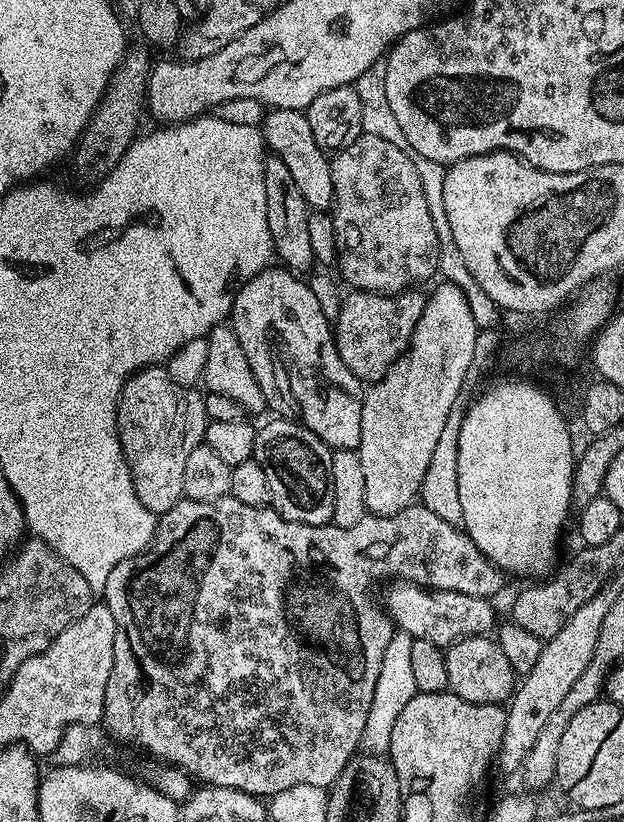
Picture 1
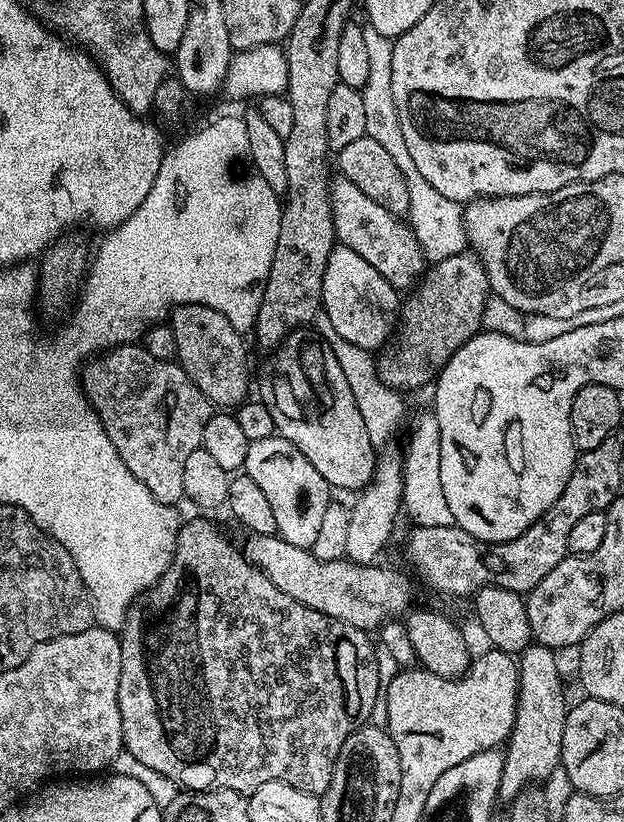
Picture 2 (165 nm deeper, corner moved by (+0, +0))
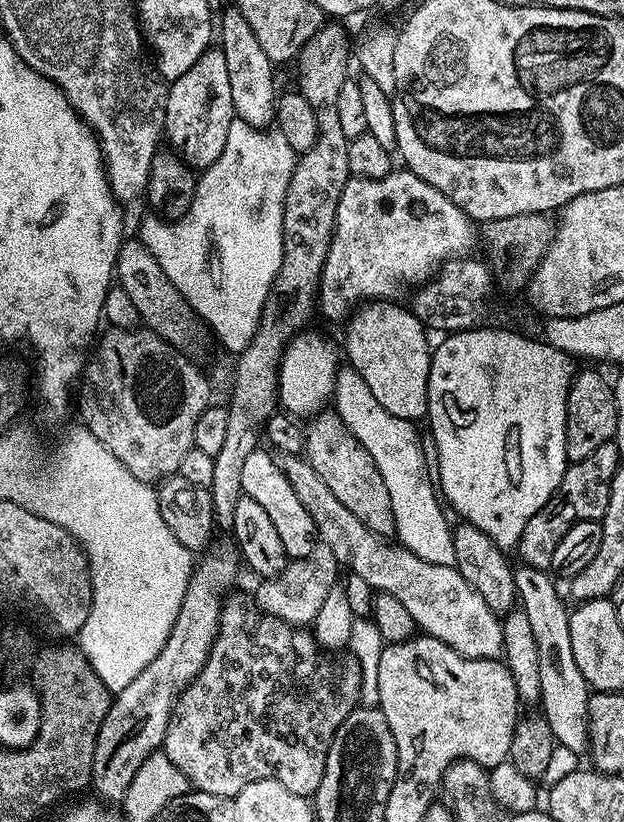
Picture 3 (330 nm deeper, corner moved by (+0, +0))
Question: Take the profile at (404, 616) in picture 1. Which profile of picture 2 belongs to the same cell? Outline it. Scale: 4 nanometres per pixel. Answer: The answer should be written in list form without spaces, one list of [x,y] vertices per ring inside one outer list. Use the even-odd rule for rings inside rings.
[[[279,534],[249,535],[242,551],[252,565],[266,574],[282,594],[290,594],[302,606],[318,610],[335,620],[346,622],[361,632],[379,630],[390,620],[403,617],[409,611],[412,588],[399,580],[390,568],[371,564],[353,564],[351,560],[319,560],[302,546],[290,546]],[[373,628],[373,629],[372,629]]]

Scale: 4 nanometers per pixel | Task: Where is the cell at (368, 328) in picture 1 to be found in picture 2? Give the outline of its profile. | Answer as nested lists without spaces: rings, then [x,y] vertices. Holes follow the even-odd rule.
[[[465,250],[462,253],[454,254],[453,257],[446,258],[445,261],[433,263],[425,271],[420,283],[411,289],[410,295],[407,297],[409,300],[405,299],[399,309],[398,335],[394,340],[396,345],[392,344],[384,353],[389,352],[376,360],[376,369],[382,382],[386,382],[386,386],[397,390],[424,388],[427,384],[431,385],[446,366],[446,362],[450,362],[453,354],[471,336],[481,331],[483,311],[486,309],[489,297],[488,275],[484,269],[484,264],[475,252]]]

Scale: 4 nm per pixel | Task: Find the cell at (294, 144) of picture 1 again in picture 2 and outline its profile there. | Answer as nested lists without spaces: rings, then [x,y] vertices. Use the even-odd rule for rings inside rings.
[[[339,174],[333,175],[330,180],[330,202],[336,238],[341,245],[370,262],[400,294],[407,293],[420,283],[426,271],[422,246],[397,213],[386,210],[374,202],[374,198],[366,198],[366,194],[362,194],[354,182]]]

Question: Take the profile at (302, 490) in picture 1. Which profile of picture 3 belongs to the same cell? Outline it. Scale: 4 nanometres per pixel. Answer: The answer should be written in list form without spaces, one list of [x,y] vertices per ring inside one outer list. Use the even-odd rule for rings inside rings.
[[[258,450],[246,457],[242,469],[242,490],[245,496],[254,498],[254,502],[258,502],[262,510],[266,510],[266,514],[278,529],[282,546],[286,546],[286,554],[291,559],[297,560],[310,554],[310,550],[317,544],[316,527],[310,514],[306,514],[306,506],[298,502],[298,496],[294,494],[294,488],[290,486],[286,474],[282,474],[282,470],[277,466],[276,456],[271,451],[268,452]]]

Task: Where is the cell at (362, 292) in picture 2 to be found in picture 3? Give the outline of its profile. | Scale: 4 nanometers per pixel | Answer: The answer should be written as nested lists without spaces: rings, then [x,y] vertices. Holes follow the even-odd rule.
[[[395,301],[362,304],[347,321],[344,354],[349,367],[362,375],[384,410],[394,417],[416,422],[428,413],[432,344],[428,342],[428,332],[421,320],[399,304]]]

